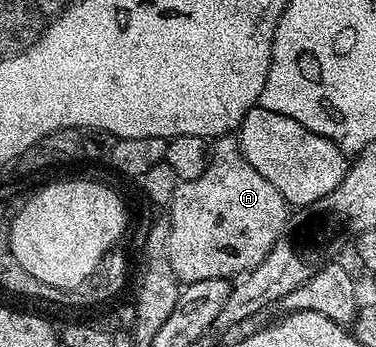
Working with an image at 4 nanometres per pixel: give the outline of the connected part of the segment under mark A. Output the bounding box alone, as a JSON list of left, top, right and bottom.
[166,134,290,285]

